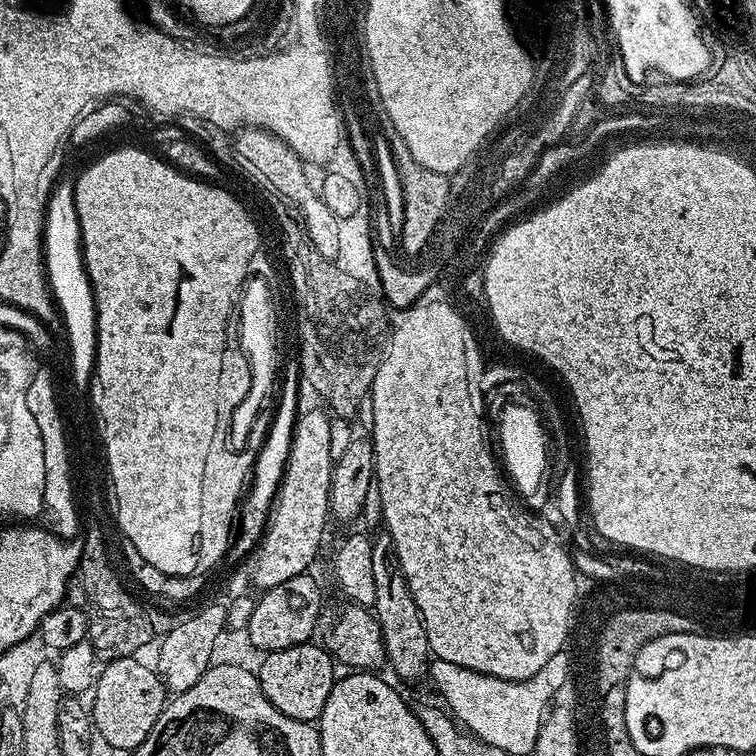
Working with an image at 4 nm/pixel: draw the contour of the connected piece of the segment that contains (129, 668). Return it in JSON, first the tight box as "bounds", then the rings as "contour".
{"bounds":[90,656,166,749],"contour":[[[134,656],[116,658],[103,666],[105,668],[101,667],[95,677],[94,691],[91,693],[90,720],[95,735],[110,742],[110,746],[134,749],[146,742],[146,734],[150,734],[154,722],[158,722],[162,714],[166,703],[164,681],[155,668],[139,664]]]}

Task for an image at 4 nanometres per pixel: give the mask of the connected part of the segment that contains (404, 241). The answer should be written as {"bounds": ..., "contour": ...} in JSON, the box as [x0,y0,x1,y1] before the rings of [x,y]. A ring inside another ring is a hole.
{"bounds":[378,115,449,253],"contour":[[[381,115],[379,119],[378,135],[386,140],[390,148],[394,166],[397,168],[398,182],[401,186],[403,212],[400,214],[398,237],[400,236],[401,249],[407,253],[421,245],[421,241],[425,240],[432,230],[432,225],[436,223],[436,217],[440,215],[440,210],[446,208],[446,198],[449,196],[448,183],[446,183],[443,172],[426,170],[426,166],[422,166],[422,162],[417,162],[414,159],[414,154],[410,154],[406,142],[402,142],[402,134],[398,134],[398,130],[394,130],[394,122],[390,122],[388,116]]]}

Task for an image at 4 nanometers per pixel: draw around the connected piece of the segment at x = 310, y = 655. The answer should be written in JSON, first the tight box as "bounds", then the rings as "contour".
{"bounds":[258,642,334,722],"contour":[[[316,642],[269,652],[261,659],[258,669],[260,689],[264,697],[282,714],[295,720],[316,722],[326,706],[326,698],[330,698],[334,683],[332,666],[334,667],[332,656]]]}

